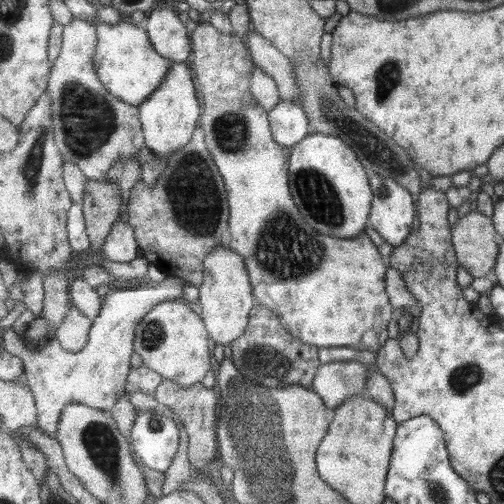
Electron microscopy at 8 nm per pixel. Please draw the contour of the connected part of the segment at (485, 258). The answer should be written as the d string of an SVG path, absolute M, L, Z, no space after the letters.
M477 210L471 211L460 217L451 228L452 244L460 266L474 278L492 272L500 241L492 219Z

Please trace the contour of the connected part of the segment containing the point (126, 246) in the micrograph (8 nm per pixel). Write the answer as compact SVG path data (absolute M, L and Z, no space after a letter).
M121 218L114 225L104 249L103 255L114 262L134 262L142 255L136 228L129 221L123 222Z

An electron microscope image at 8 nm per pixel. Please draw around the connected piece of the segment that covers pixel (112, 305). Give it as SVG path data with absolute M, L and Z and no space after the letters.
M169 275L164 281L150 281L138 287L116 289L104 299L104 306L98 318L94 319L91 340L80 352L70 352L57 338L40 351L27 346L24 335L17 334L11 326L5 327L2 335L4 348L21 356L25 361L25 371L29 386L34 392L39 407L39 427L56 438L60 421L71 404L92 406L98 410L111 410L120 395L126 393L128 376L132 370L132 356L136 352L135 342L140 323L162 302L182 299L186 294L186 279Z

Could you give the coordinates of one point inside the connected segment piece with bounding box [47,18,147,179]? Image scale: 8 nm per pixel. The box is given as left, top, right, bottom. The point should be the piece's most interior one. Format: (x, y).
(96, 129)

